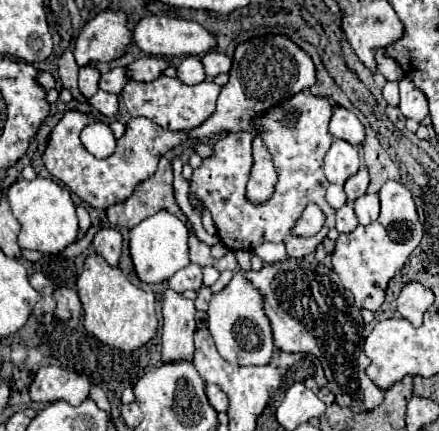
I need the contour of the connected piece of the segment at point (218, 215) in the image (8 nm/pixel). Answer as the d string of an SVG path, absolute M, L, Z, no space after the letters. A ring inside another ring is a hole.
M302 91L302 93L294 95L292 99L284 101L282 105L272 107L262 119L256 121L256 129L258 129L258 133L260 133L266 149L270 151L274 169L278 173L278 183L276 183L278 197L274 193L264 203L252 203L252 201L246 199L246 183L248 183L248 177L250 177L250 169L254 165L254 159L252 159L252 139L254 139L254 135L252 133L244 133L244 131L242 133L228 133L224 139L220 139L214 145L214 155L208 157L208 159L204 159L204 163L194 171L194 175L190 179L190 201L192 201L192 205L196 209L202 209L202 207L210 209L212 219L214 219L216 229L218 229L218 235L220 235L222 243L226 243L226 247L254 251L262 243L272 241L272 243L284 243L286 251L290 253L290 257L302 259L308 253L312 253L316 249L316 245L328 235L330 227L334 227L334 211L332 211L332 207L328 207L328 203L324 199L326 187L330 183L328 183L328 179L324 175L322 161L324 161L324 155L330 149L332 141L334 141L334 137L328 133L328 119L330 117L332 117L332 103L328 103L322 97L312 95L310 91ZM310 203L318 205L324 211L326 223L320 229L320 233L316 233L312 237L298 237L298 235L292 233L292 227L300 219L300 215L306 209L306 205L310 205Z

